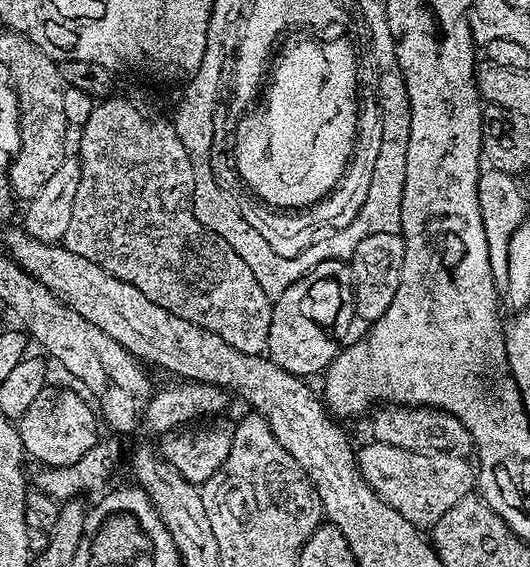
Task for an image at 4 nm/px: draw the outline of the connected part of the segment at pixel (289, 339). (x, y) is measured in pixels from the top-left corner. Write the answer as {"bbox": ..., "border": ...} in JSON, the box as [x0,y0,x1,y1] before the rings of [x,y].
{"bbox":[266,258,356,377],"border":[[[332,258],[321,261],[274,300],[266,354],[281,369],[300,377],[326,372],[339,355],[341,343],[319,323],[351,323],[356,319],[350,262]]]}

